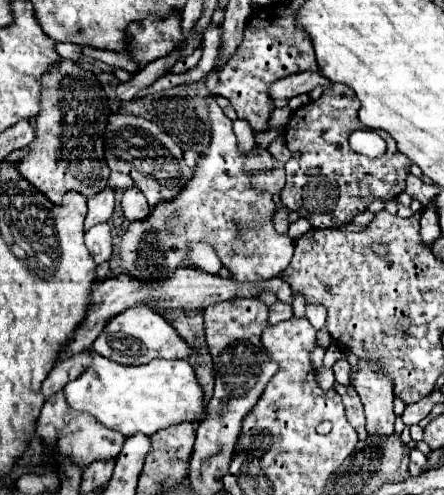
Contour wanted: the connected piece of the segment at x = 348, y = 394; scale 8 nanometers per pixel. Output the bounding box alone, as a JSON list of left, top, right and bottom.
[334,384,366,440]

